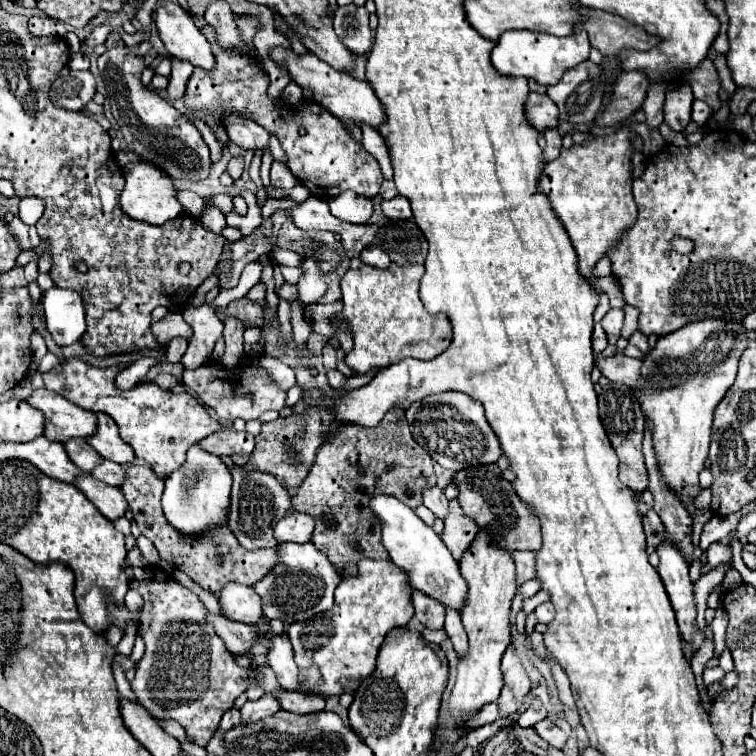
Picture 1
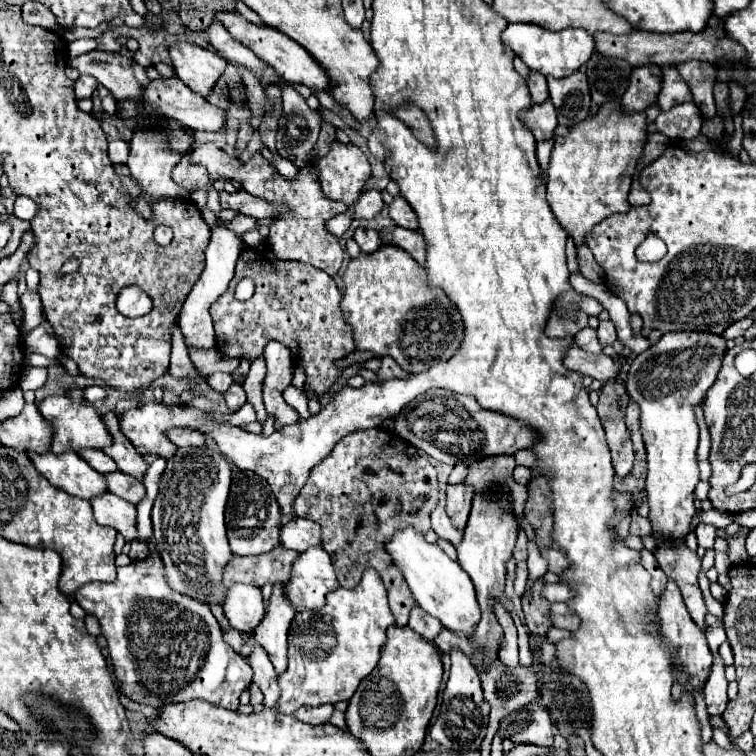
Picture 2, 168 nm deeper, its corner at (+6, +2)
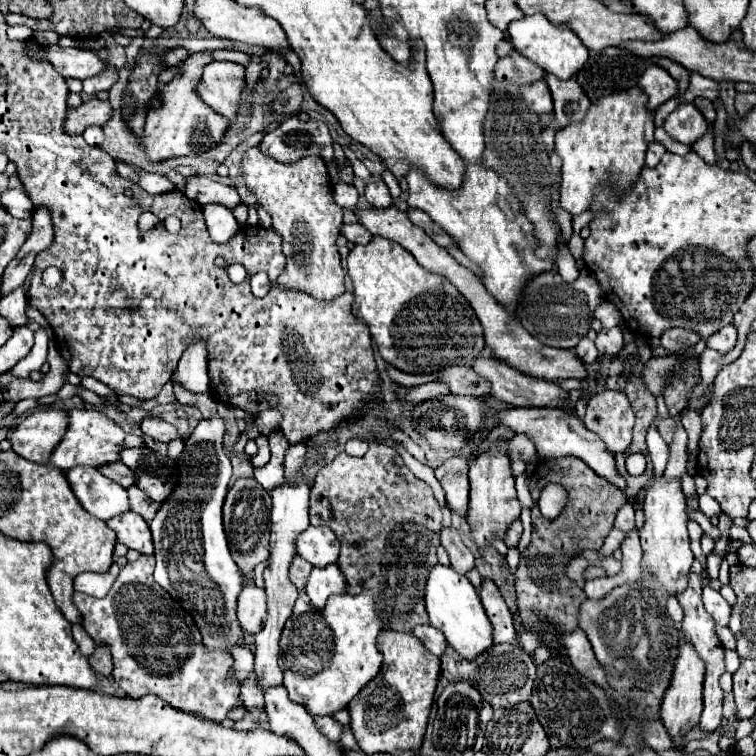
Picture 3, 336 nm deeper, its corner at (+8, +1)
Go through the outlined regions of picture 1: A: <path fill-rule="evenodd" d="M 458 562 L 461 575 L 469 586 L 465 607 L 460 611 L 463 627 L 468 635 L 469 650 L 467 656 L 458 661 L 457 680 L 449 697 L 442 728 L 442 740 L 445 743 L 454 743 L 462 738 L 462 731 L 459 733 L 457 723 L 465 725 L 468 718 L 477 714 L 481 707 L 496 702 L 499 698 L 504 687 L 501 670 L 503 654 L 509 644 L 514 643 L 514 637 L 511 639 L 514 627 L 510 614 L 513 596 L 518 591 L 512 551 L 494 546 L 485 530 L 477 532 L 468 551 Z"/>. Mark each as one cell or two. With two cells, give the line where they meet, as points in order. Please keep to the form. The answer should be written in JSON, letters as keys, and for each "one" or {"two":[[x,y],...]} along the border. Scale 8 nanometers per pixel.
{"A":"one"}

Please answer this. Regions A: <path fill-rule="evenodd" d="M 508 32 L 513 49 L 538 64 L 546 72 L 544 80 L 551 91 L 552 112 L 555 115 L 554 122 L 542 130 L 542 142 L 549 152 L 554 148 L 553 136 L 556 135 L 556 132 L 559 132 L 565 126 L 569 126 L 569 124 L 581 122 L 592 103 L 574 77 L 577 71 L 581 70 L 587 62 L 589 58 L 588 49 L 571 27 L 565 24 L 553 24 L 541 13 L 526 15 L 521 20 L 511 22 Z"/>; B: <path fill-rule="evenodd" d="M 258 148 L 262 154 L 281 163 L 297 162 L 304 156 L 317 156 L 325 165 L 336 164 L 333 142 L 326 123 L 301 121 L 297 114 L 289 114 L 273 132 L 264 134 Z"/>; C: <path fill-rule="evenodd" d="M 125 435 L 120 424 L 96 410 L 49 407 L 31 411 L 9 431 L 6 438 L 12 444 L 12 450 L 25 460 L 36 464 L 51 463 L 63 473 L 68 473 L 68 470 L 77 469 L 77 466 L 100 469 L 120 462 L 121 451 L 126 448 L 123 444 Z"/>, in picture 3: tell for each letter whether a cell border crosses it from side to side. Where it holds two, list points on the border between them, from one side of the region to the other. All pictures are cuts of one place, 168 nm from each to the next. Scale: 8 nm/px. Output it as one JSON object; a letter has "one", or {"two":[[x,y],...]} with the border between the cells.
{"A":{"two":[[546,74],[552,73],[561,79],[574,77]]},"B":"one","C":{"two":[[67,410],[68,424],[60,441],[50,453],[50,462]]}}

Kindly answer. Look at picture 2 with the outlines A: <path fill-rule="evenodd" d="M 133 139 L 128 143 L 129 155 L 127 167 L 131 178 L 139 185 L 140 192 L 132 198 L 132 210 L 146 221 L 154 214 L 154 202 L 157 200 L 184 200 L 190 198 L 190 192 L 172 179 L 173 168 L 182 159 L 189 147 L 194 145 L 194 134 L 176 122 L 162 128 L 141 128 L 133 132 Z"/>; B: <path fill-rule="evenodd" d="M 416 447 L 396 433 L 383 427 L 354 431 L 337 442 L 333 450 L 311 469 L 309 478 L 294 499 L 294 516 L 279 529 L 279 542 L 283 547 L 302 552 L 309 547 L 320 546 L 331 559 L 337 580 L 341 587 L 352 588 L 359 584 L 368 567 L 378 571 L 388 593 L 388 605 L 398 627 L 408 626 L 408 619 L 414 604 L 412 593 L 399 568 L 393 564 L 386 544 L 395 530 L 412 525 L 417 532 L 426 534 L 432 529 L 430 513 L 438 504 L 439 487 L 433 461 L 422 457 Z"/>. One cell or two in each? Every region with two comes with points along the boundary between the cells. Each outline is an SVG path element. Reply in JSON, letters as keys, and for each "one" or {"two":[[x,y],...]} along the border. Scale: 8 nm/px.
{"A":"one","B":{"two":[[294,516],[310,518],[319,525],[320,546]]}}

